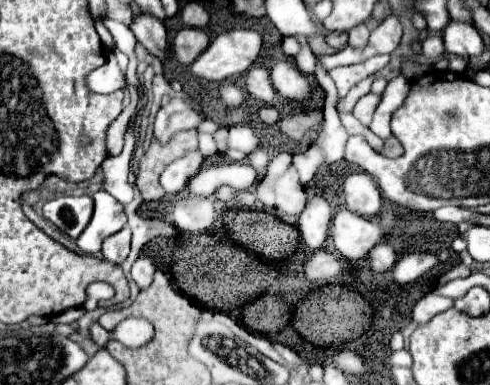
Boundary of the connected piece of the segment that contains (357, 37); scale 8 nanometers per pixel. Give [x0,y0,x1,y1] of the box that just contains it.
[349,23,369,47]

